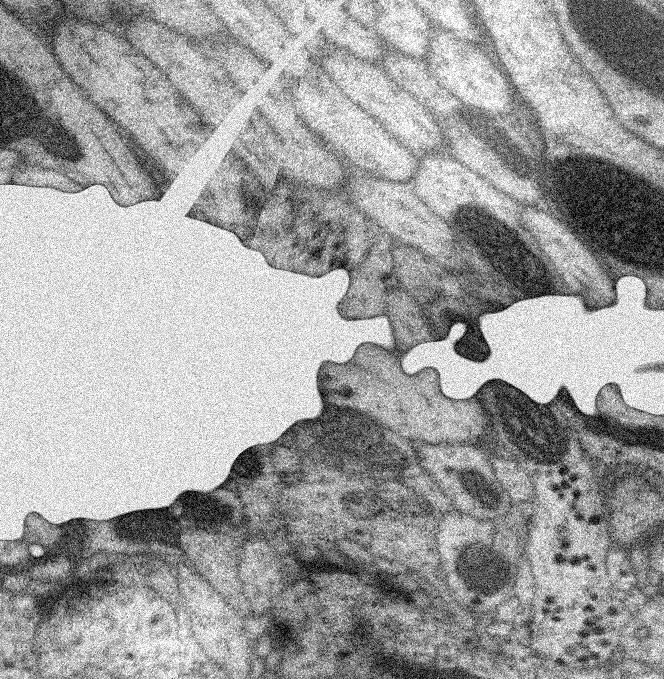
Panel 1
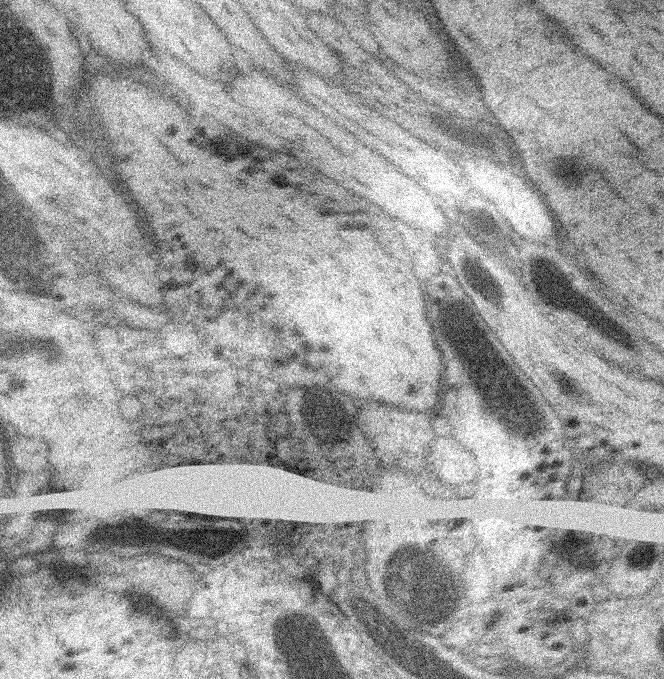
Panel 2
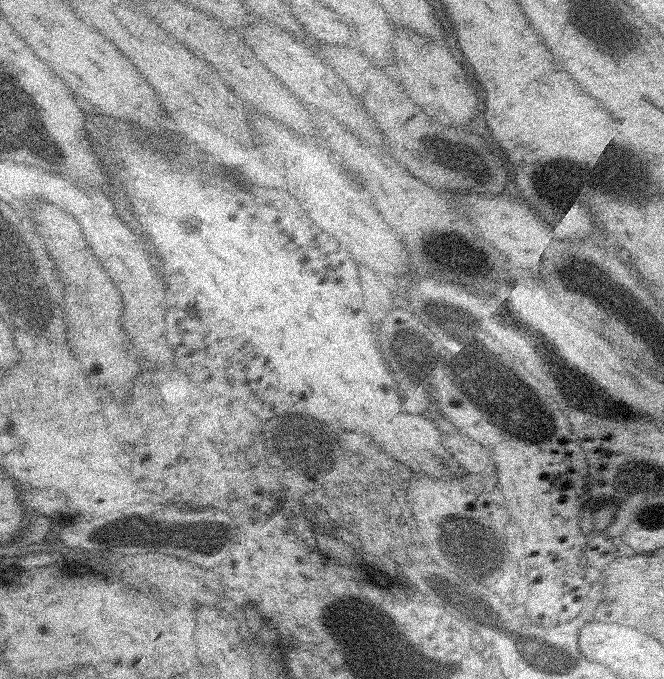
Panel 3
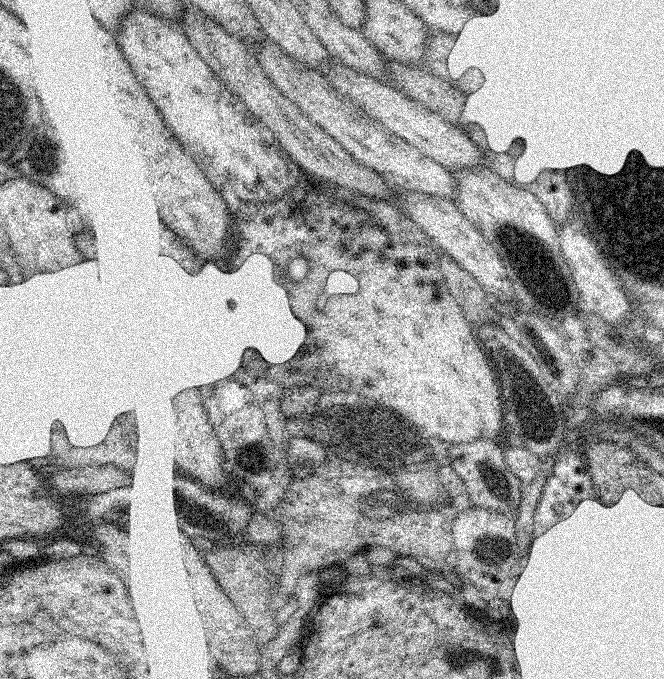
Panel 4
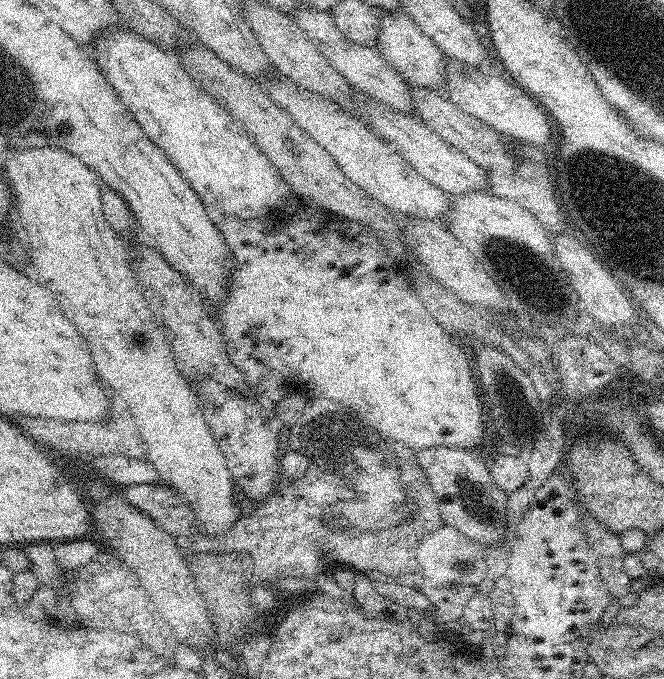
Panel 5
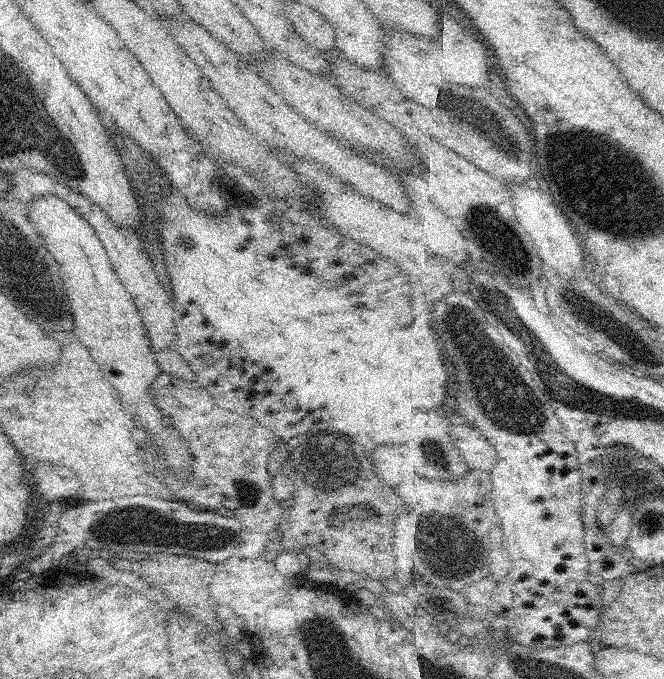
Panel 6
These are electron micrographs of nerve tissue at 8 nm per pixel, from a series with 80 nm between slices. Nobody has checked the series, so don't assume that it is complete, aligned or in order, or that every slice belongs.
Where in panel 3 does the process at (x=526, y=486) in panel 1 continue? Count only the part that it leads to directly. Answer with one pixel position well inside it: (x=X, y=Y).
(x=477, y=459)

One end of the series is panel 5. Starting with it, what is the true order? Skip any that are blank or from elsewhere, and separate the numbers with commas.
5, 4, 1, 6, 3, 2

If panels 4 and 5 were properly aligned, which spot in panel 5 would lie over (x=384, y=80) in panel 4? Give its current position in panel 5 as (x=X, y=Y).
(x=385, y=94)

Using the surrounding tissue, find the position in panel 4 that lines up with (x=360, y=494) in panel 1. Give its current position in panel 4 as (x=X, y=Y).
(x=382, y=490)

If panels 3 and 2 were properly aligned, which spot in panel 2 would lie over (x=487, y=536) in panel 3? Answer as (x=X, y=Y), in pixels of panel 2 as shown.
(x=442, y=581)

